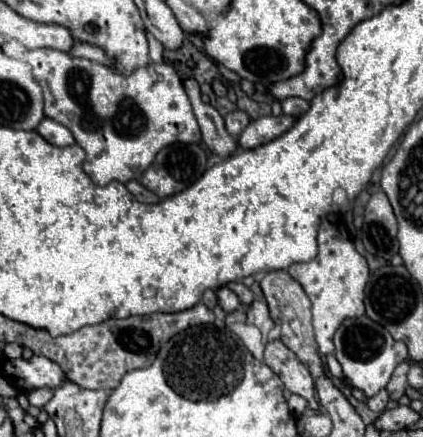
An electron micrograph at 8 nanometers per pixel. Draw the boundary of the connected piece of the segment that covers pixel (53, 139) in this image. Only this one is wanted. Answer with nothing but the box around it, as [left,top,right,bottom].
[37,118,75,146]

